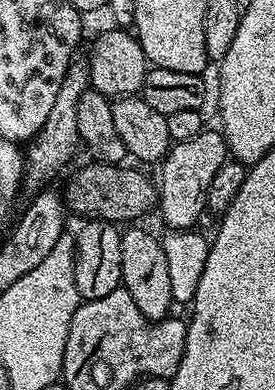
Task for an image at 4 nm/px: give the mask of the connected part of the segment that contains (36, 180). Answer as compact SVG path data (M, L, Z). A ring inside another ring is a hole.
M75 60L71 62L68 72L64 72L64 84L60 84L60 92L56 92L56 100L52 104L52 112L48 112L48 120L40 128L40 132L34 135L32 141L24 150L24 190L27 195L33 196L49 187L50 182L57 176L58 172L69 162L77 150L80 150L78 140L78 129L76 128L76 104L80 104L80 96L84 96L86 90L91 89L90 85L90 64L86 60Z

